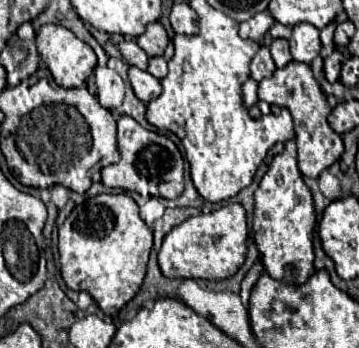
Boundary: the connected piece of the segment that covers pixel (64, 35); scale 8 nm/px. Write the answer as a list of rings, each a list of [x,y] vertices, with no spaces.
[[[44,25],[36,35],[36,45],[42,61],[48,65],[54,81],[60,87],[82,87],[96,67],[94,49],[88,43],[80,41],[70,29],[62,25]]]

